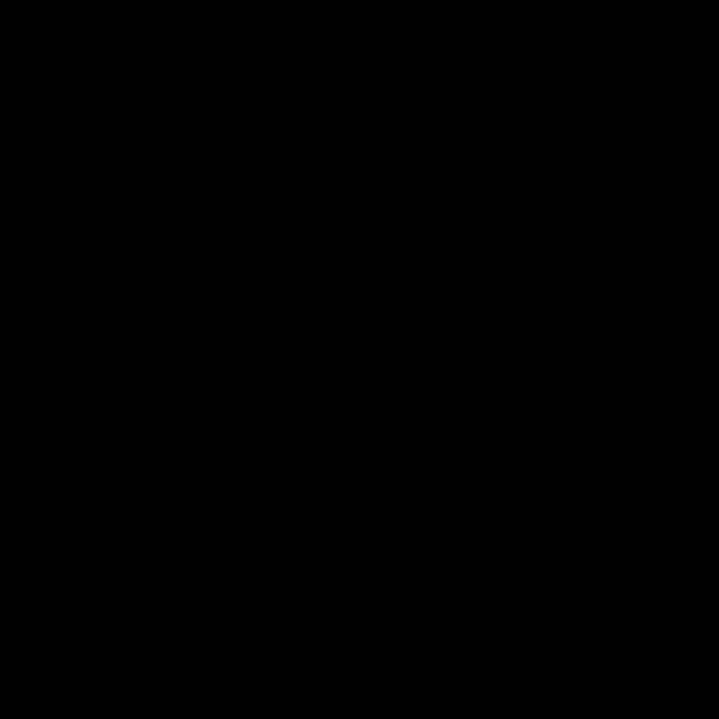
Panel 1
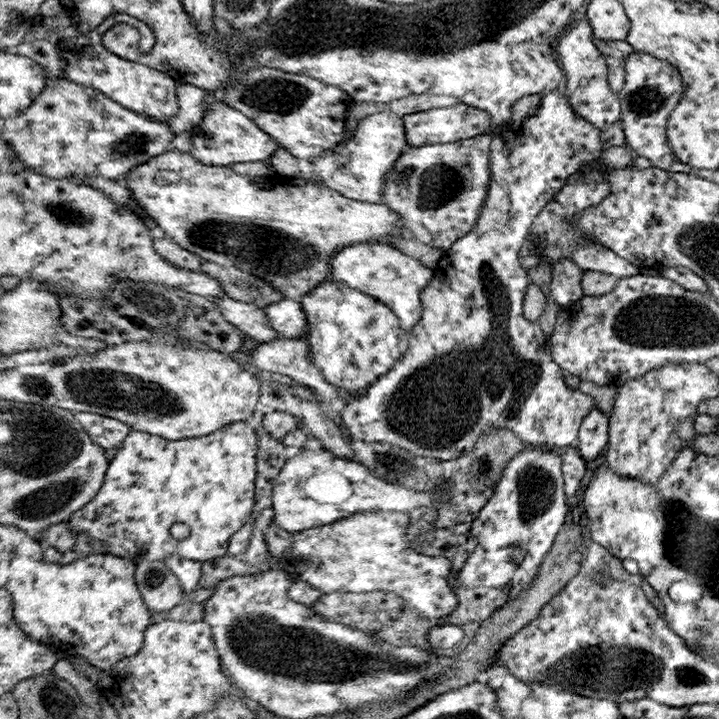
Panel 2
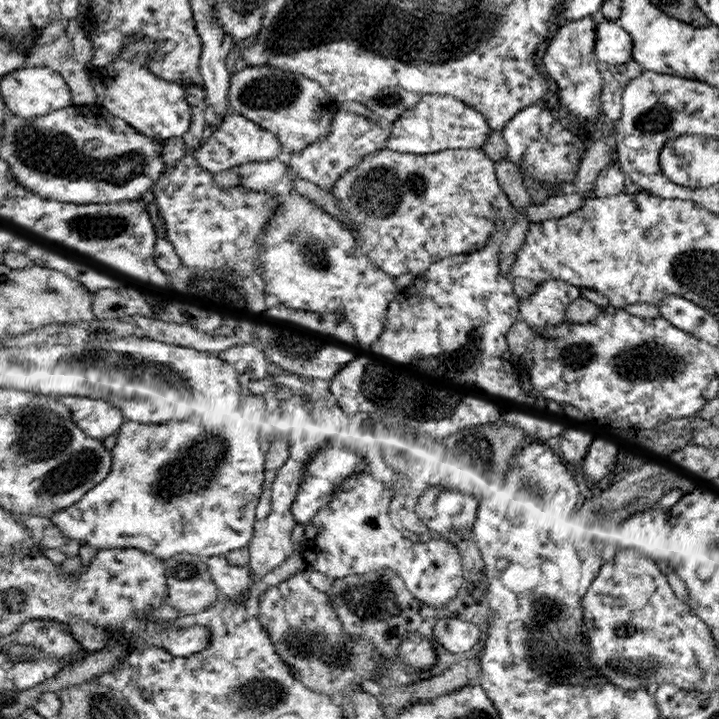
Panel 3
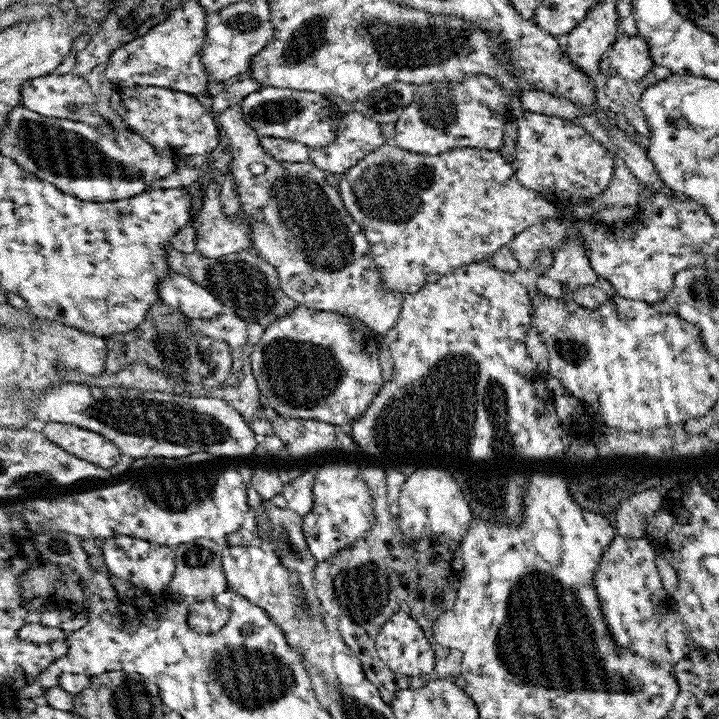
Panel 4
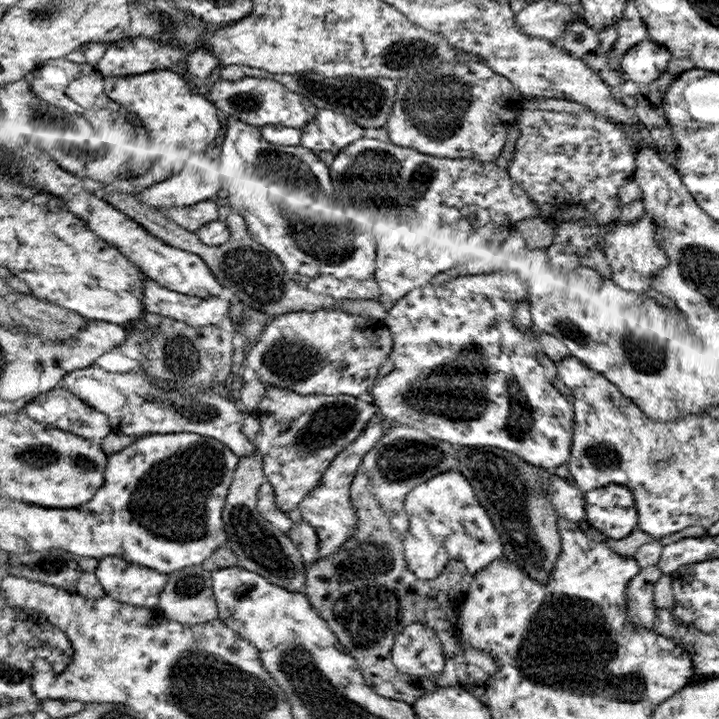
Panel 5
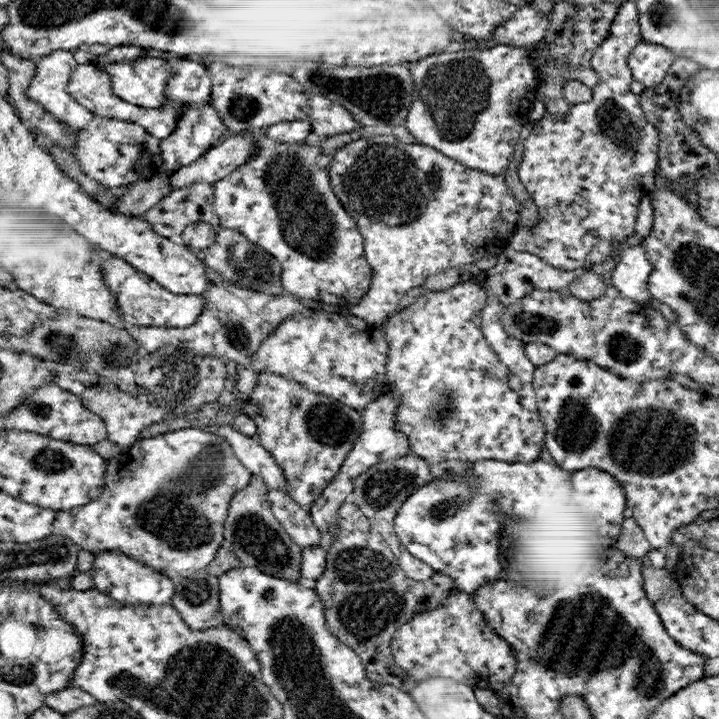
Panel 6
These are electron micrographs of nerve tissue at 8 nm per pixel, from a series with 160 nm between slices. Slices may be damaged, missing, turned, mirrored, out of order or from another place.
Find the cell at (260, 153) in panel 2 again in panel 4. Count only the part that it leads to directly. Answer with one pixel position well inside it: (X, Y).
(286, 150)

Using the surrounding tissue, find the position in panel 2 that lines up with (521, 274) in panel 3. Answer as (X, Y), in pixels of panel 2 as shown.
(539, 251)

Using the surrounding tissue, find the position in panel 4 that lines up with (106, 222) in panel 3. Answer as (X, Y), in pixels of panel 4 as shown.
(119, 217)

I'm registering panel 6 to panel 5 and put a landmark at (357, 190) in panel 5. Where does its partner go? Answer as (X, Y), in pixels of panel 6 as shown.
(362, 187)

